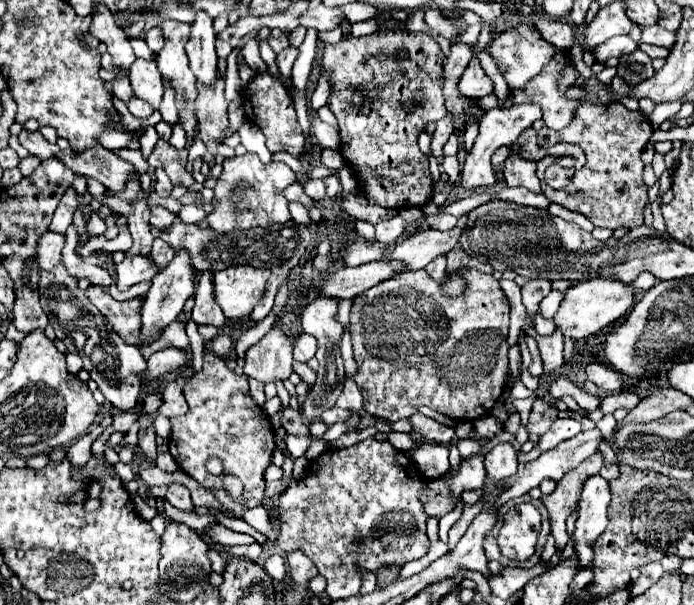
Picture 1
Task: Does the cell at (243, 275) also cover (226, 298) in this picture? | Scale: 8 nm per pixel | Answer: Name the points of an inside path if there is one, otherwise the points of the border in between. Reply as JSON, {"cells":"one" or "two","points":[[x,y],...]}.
{"cells":"one","points":[[238,287]]}

